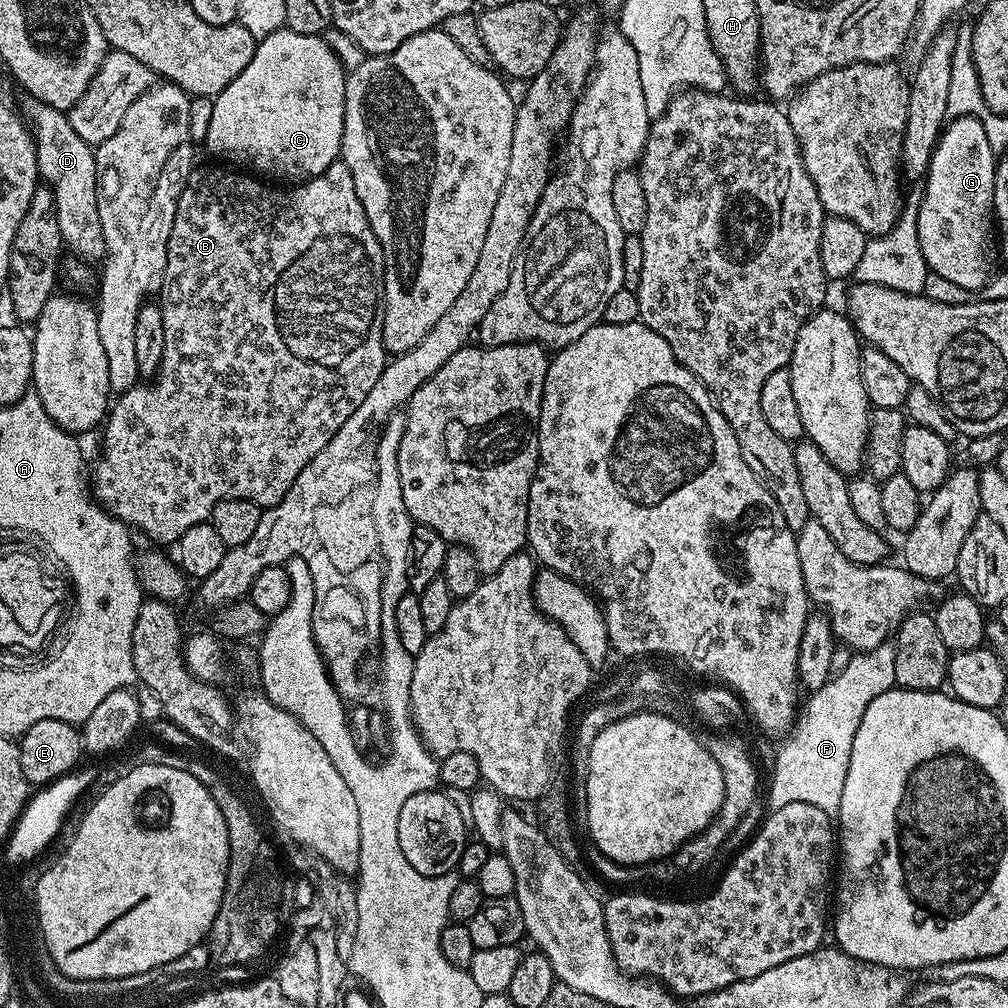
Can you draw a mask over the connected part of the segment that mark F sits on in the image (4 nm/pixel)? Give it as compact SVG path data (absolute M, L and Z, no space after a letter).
M885 642L872 651L851 656L841 672L839 669L819 690L809 695L805 714L803 711L792 732L782 742L785 743L776 756L768 792L771 809L806 802L830 817L839 815L854 735L870 702L895 687L893 643Z

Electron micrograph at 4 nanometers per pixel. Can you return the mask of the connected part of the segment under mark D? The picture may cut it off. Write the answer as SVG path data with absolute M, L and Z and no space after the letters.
M31 98L25 101L22 112L36 140L40 180L54 194L58 230L64 239L64 248L89 266L99 265L106 254L106 238L102 234L102 218L98 218L98 177L93 145L82 142L82 138L74 134L65 113Z

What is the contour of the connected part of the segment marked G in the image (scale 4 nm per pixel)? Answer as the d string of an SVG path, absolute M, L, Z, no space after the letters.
M958 116L947 121L946 127L942 133L943 139L952 140L949 144L945 142L937 143L933 154L932 161L928 164L928 173L926 181L923 183L924 198L921 204L921 210L918 212L918 240L921 242L922 254L928 263L929 273L946 278L949 282L954 282L954 286L962 286L967 292L976 294L983 289L984 285L992 279L996 260L998 261L998 232L994 227L994 178L996 177L997 153L992 151L989 144L984 143L986 130L982 130L982 122L973 116Z

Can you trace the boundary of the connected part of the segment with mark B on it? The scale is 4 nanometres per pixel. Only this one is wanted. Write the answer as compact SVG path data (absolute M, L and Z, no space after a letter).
M337 158L337 159L336 159L336 160L335 160L335 162L334 162L334 163L333 163L333 164L331 164L331 165L330 165L330 166L329 166L329 167L328 167L328 168L327 168L327 169L326 169L326 171L324 171L324 172L323 172L323 173L322 173L322 174L318 174L318 175L317 175L317 176L315 176L315 178L313 178L313 179L312 179L312 180L306 180L306 181L303 181L303 182L300 182L300 183L297 183L297 184L296 184L296 185L295 185L295 186L273 186L273 185L272 185L272 184L271 184L271 183L268 183L268 182L265 182L265 181L264 181L264 180L263 180L263 179L260 179L260 178L257 178L257 177L256 177L256 176L255 176L255 175L252 175L252 174L245 174L245 173L244 173L244 172L243 172L243 171L240 171L240 170L229 170L229 169L228 169L228 168L227 168L227 167L224 167L224 166L216 166L216 167L220 167L220 168L200 168L200 167L197 167L197 168L196 168L196 169L195 169L195 170L193 170L193 172L192 172L192 173L191 173L191 174L189 174L189 176L188 176L188 178L187 178L187 183L185 183L185 185L184 185L184 189L183 189L183 190L182 190L182 194L181 194L181 195L180 195L180 197L179 197L179 198L178 198L178 206L177 206L177 207L176 207L176 213L175 213L175 214L174 214L174 226L173 226L173 227L172 227L172 229L171 229L171 230L170 230L170 242L169 242L169 243L168 243L168 257L167 257L167 258L166 258L166 270L165 270L165 271L164 271L164 284L163 284L163 286L161 286L161 287L160 287L160 291L159 291L159 293L158 293L158 303L159 303L159 306L160 306L160 309L161 309L161 310L162 310L162 323L163 323L163 325L165 325L165 326L166 326L166 350L162 350L162 366L161 366L161 367L160 367L160 369L159 369L159 370L157 370L157 371L156 371L156 374L155 374L155 377L154 377L154 379L153 379L153 380L152 380L152 381L151 381L151 382L140 382L140 383L137 383L137 385L136 385L136 387L135 387L135 388L131 388L131 390L130 390L130 391L129 391L129 392L122 392L122 393L119 393L119 395L117 395L117 396L116 396L116 397L115 397L115 400L114 400L114 403L113 403L113 404L112 404L112 405L111 405L111 407L109 407L109 410L108 410L108 415L107 415L107 417L106 417L106 419L105 419L105 421L104 421L104 423L103 423L103 425L102 425L102 433L103 433L103 432L104 432L104 449L102 449L102 450L101 450L101 452L100 452L100 461L98 461L98 462L97 462L97 464L96 464L96 469L94 469L94 470L93 470L93 472L92 472L92 469L91 469L91 472L90 472L90 491L91 491L91 493L92 493L92 495L93 495L93 496L95 496L95 497L96 497L96 502L97 502L97 504L99 504L99 505L100 505L100 507L102 507L102 508L104 508L104 509L105 509L105 510L107 510L107 512L109 512L109 514L110 514L110 515L111 515L111 516L117 516L117 518L118 518L118 519L120 519L120 520L121 520L121 521L122 521L122 523L124 523L124 524L127 524L127 525L129 525L129 526L131 526L131 527L132 527L132 528L133 528L133 529L135 529L135 531L136 531L136 532L137 532L137 533L139 533L139 532L138 532L138 531L140 531L140 532L145 532L145 534L146 534L146 535L148 535L148 536L149 536L149 538L150 538L150 539L152 539L152 540L157 540L157 542L158 542L158 543L160 543L160 544L168 544L168 546L172 546L172 545L175 545L175 542L176 542L176 540L177 540L177 539L178 539L178 538L182 538L182 534L186 534L186 530L190 530L190 526L198 526L198 525L199 525L199 524L202 524L202 523L205 523L205 521L207 521L207 520L208 520L208 519L209 519L209 517L211 517L211 515L212 515L212 511L213 511L213 510L214 510L214 506L215 506L215 505L216 505L216 504L217 504L217 503L218 503L218 502L222 502L222 501L223 501L223 500L249 500L249 501L250 501L250 502L254 502L254 503L255 503L255 504L257 504L257 506L258 506L258 507L259 507L259 508L260 508L260 509L262 509L262 510L263 510L263 509L265 509L265 508L272 508L272 507L273 507L273 506L275 506L275 504L277 504L277 503L278 503L278 502L282 502L282 498L283 498L283 497L284 497L284 495L285 495L285 494L286 494L286 490L290 490L290 486L294 486L294 478L298 478L298 474L302 474L302 470L303 470L303 469L304 469L304 467L305 467L305 466L307 466L307 465L308 465L308 464L309 464L309 462L311 462L311 461L312 461L312 459L314 459L314 458L315 458L315 457L316 457L316 455L317 455L317 454L319 454L319 453L320 453L320 451L321 451L321 450L323 450L323 448L324 448L324 447L326 447L326 446L327 446L327 445L328 445L328 443L329 443L329 442L330 442L330 438L334 438L334 434L338 434L338 430L339 430L339 429L340 429L340 427L341 427L341 426L342 426L342 422L346 422L346 418L350 418L350 414L354 414L354 410L358 410L358 406L362 406L362 402L366 402L366 401L367 401L367 400L369 400L369 399L370 399L370 397L371 397L371 396L372 396L372 395L373 395L373 393L375 393L375 392L376 392L376 383L377 383L377 382L378 382L378 378L379 378L379 377L380 377L380 376L381 376L381 374L383 374L383 372L384 372L384 366L385 366L385 363L386 363L386 353L385 353L385 350L384 350L384 317L383 317L383 315L381 315L381 313L380 313L380 311L381 311L381 308L382 308L382 285L383 285L383 282L384 282L384 259L383 259L383 258L382 258L382 246L381 246L381 245L380 245L380 243L379 243L379 242L378 242L378 238L374 238L374 230L370 230L370 222L366 222L366 210L362 210L362 202L358 202L358 190L354 190L354 178L350 178L350 170L349 170L349 169L348 169L348 168L347 168L347 167L346 167L346 165L344 165L344 161L343 161L343 160L341 160L341 159L339 159L339 158Z

